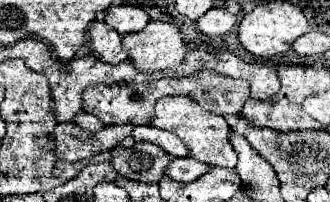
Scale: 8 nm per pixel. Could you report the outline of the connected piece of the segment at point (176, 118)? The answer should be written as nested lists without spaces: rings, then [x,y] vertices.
[[[175,95],[175,97],[163,97],[157,103],[157,117],[153,117],[153,121],[149,121],[149,125],[157,127],[157,129],[165,129],[165,131],[173,131],[185,145],[189,145],[191,149],[191,157],[195,157],[201,163],[207,165],[219,165],[219,167],[235,167],[237,165],[237,153],[233,151],[227,135],[229,135],[229,125],[225,123],[223,117],[205,111],[203,107],[199,107],[197,101],[193,101],[191,97],[183,97],[183,95]]]

